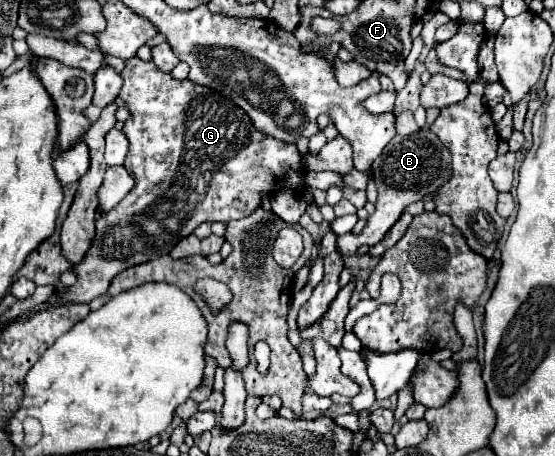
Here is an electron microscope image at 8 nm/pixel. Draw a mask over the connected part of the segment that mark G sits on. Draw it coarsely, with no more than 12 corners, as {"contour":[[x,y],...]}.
{"contour":[[128,59],[132,189],[78,283],[166,255],[264,191],[304,193],[296,145],[230,99]]}

